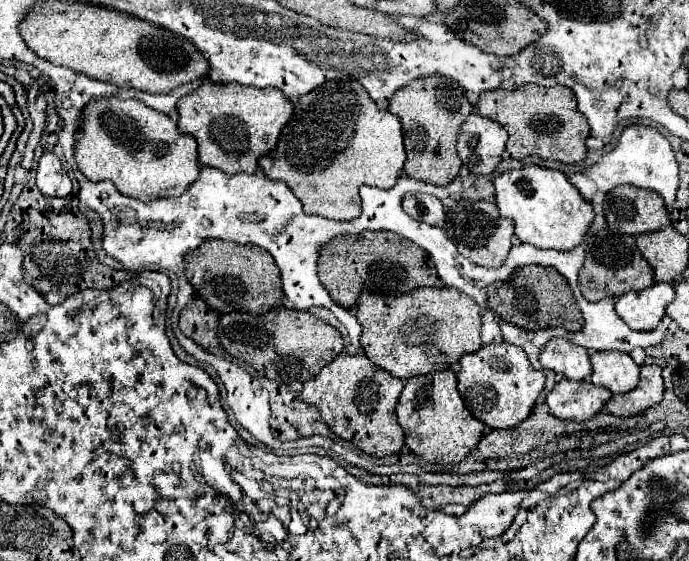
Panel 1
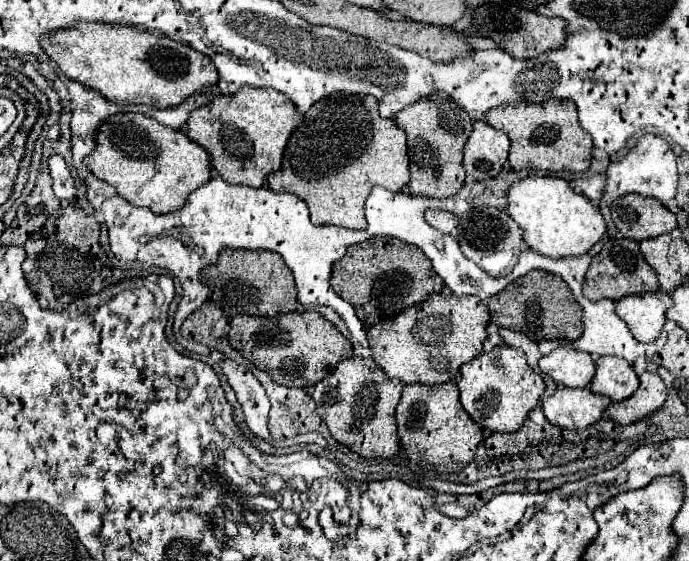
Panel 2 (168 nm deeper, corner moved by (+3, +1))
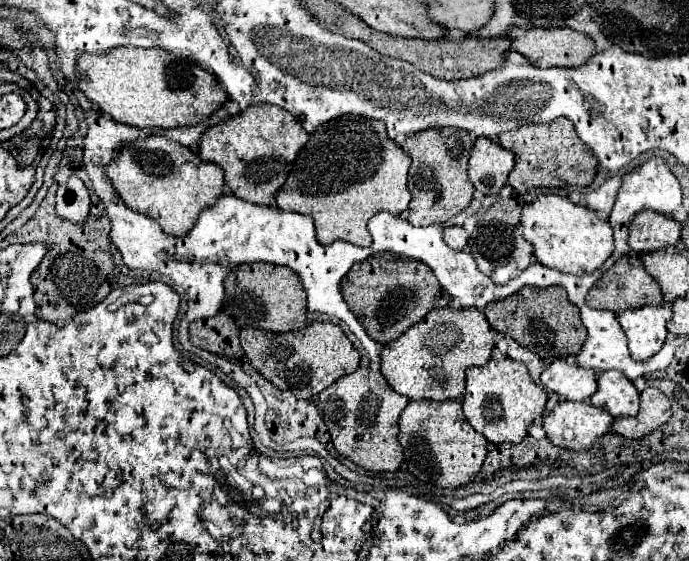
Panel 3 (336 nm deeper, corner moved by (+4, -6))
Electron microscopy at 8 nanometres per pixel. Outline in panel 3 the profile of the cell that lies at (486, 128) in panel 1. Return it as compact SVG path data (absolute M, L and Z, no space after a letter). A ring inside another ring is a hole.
M479 137L469 159L469 179L507 179L513 165L515 159L511 151L487 137Z

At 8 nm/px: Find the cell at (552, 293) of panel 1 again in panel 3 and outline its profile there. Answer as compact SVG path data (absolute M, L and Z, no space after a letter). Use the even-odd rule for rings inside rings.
M523 287L503 299L503 333L511 335L519 345L537 353L545 361L577 355L587 337L579 309L567 299L567 293L561 287Z

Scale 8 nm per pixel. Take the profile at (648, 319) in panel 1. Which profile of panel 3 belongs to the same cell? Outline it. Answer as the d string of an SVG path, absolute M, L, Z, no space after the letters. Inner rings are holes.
M663 303L657 307L627 309L617 315L627 341L629 351L635 361L645 361L653 357L667 335L667 321L671 319L671 305Z

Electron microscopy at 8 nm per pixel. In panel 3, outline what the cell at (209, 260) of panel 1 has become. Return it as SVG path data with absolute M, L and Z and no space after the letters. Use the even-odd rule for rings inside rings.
M247 263L237 267L225 279L223 311L233 317L239 327L259 327L263 331L275 333L305 329L309 325L301 279L293 273L293 269L273 263Z

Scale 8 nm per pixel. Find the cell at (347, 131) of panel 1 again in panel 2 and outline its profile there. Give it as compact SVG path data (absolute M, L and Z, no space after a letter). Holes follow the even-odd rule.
M338 92L336 96L328 96L328 98L322 98L318 102L314 102L310 106L310 110L304 114L304 122L290 134L288 138L288 144L286 144L286 150L284 150L284 156L282 156L282 166L280 170L276 170L274 174L268 174L268 186L274 190L274 192L292 192L296 194L298 198L302 198L306 204L308 204L308 210L310 210L310 218L314 224L336 224L336 226L344 226L344 228L352 228L352 230L364 230L366 228L366 220L364 220L364 200L366 196L370 194L372 186L384 186L386 190L392 190L392 192L398 192L402 190L406 184L408 184L408 178L410 178L410 172L408 172L408 154L406 154L406 134L396 126L394 120L390 118L382 118L378 114L378 102L374 96L356 96L356 94L342 94Z

